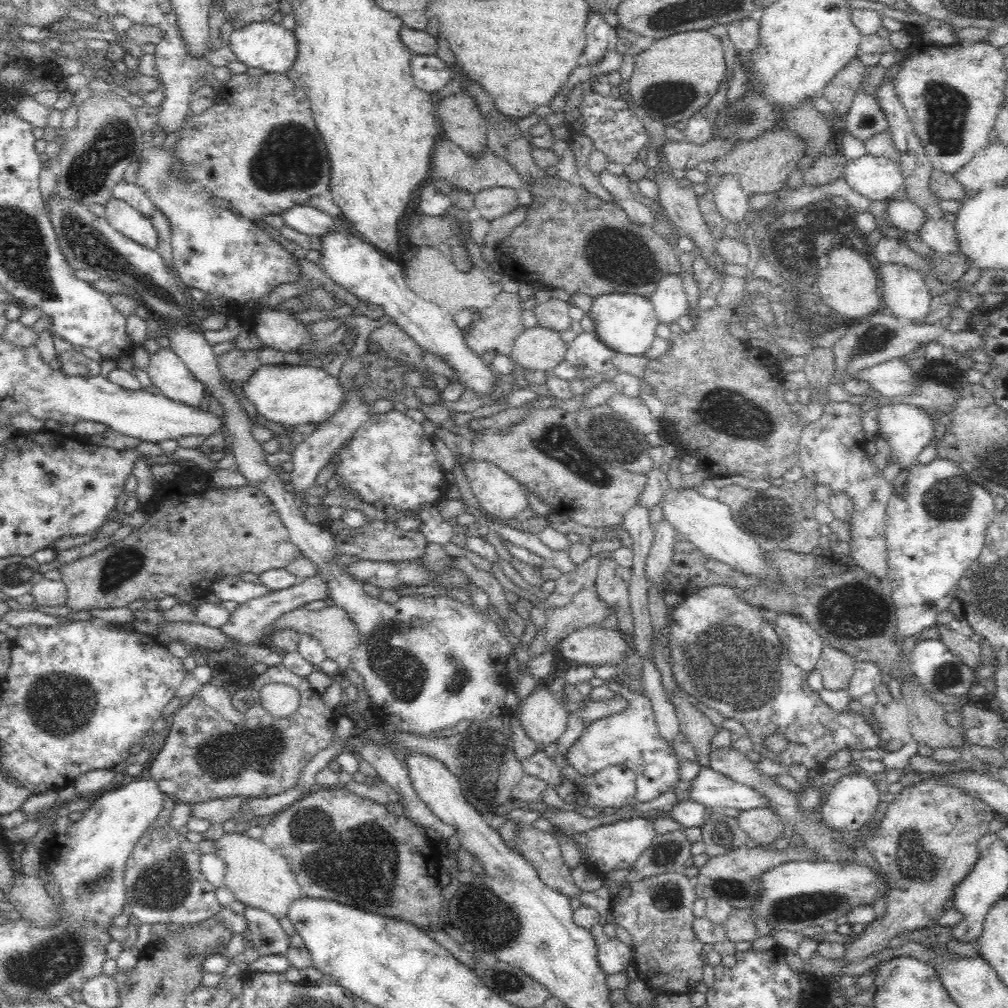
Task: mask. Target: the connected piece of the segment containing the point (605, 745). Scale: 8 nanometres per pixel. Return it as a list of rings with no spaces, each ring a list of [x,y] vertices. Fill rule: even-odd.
[[[607,677],[603,686],[593,688],[590,700],[610,702],[615,696],[622,696],[628,701],[628,706],[612,716],[604,715],[594,720],[566,754],[568,761],[576,771],[591,775],[605,767],[624,766],[635,772],[636,802],[654,800],[664,792],[673,790],[680,782],[681,760],[676,754],[673,742],[661,736],[651,700],[646,696],[628,690],[618,681]]]

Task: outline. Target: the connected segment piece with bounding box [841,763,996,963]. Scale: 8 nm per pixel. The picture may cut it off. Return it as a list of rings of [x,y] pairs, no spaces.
[[[984,763],[982,766],[952,768],[953,771],[943,773],[929,772],[929,779],[920,779],[915,783],[906,785],[900,793],[894,794],[891,802],[887,803],[887,814],[880,820],[880,826],[873,835],[870,835],[865,846],[872,856],[880,863],[885,872],[887,883],[887,896],[885,898],[885,913],[868,923],[859,934],[854,936],[851,942],[845,943],[841,961],[844,963],[856,963],[884,952],[890,945],[890,940],[902,932],[910,932],[918,928],[924,928],[928,924],[936,923],[948,910],[954,909],[954,894],[956,886],[972,872],[972,868],[978,860],[978,842],[981,836],[990,832],[990,822],[996,815],[986,801],[974,797],[964,787],[956,787],[946,778],[953,774],[968,774],[968,772],[982,772],[984,775],[992,775],[992,771]]]

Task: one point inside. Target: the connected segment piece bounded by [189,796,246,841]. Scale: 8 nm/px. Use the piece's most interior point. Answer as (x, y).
(216, 812)

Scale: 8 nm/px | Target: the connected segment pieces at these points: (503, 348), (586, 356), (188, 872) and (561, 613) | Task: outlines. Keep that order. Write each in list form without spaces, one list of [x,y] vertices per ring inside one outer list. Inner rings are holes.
[[[502,291],[497,294],[495,302],[492,305],[486,306],[476,313],[476,326],[464,336],[466,347],[474,355],[479,356],[486,366],[491,366],[492,360],[496,356],[508,356],[511,358],[516,338],[524,333],[526,329],[524,325],[527,322],[522,318],[525,310],[518,293]]]
[[[582,330],[569,343],[565,360],[580,368],[579,377],[582,378],[584,376],[594,376],[598,372],[614,373],[614,361],[612,361],[612,358],[615,354],[612,348],[609,348],[604,342],[600,341],[595,330]]]
[[[155,826],[146,832],[136,846],[128,855],[123,881],[126,887],[126,907],[129,915],[134,916],[138,922],[156,924],[174,922],[183,925],[195,925],[200,921],[212,918],[222,906],[215,895],[215,886],[206,879],[202,873],[201,852],[198,851],[198,843],[190,842],[186,836],[178,835],[178,830],[166,827],[162,830],[155,830]]]
[[[596,586],[580,590],[574,600],[562,608],[542,609],[547,616],[548,651],[557,648],[559,642],[575,628],[602,623],[610,614],[614,614],[614,609],[600,599]]]

